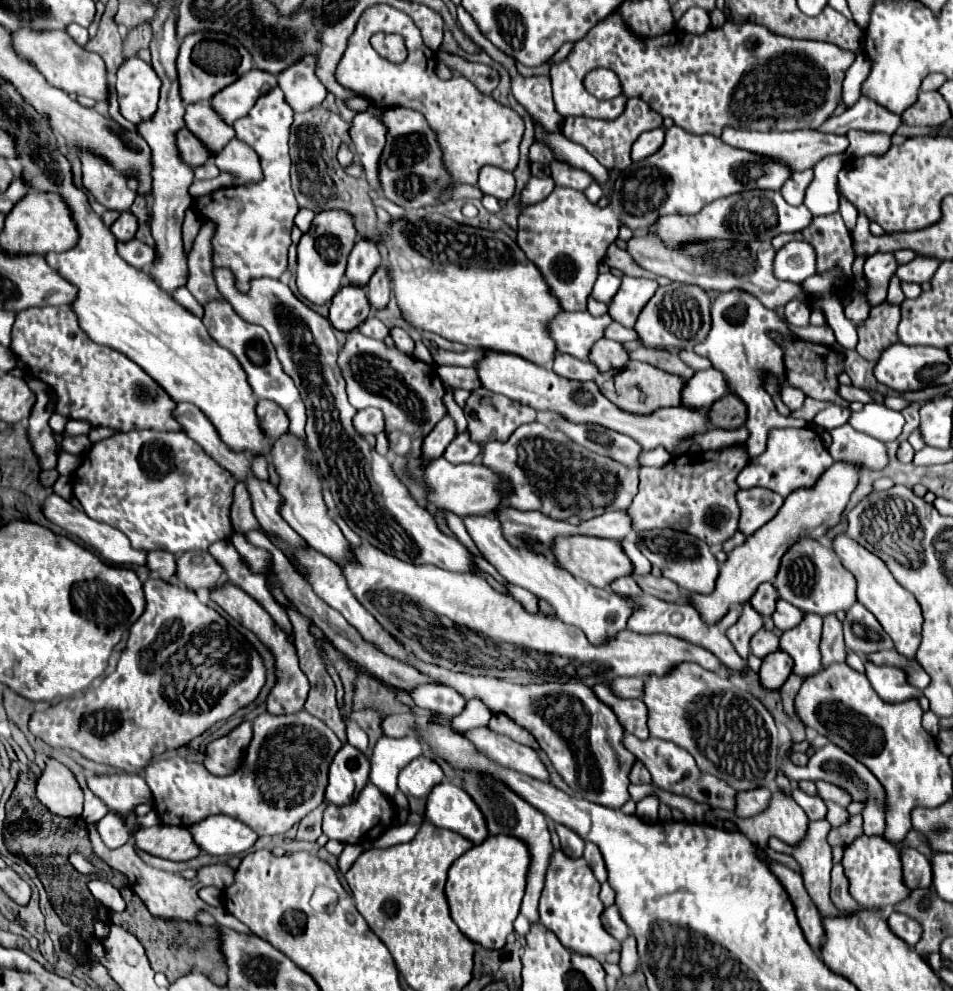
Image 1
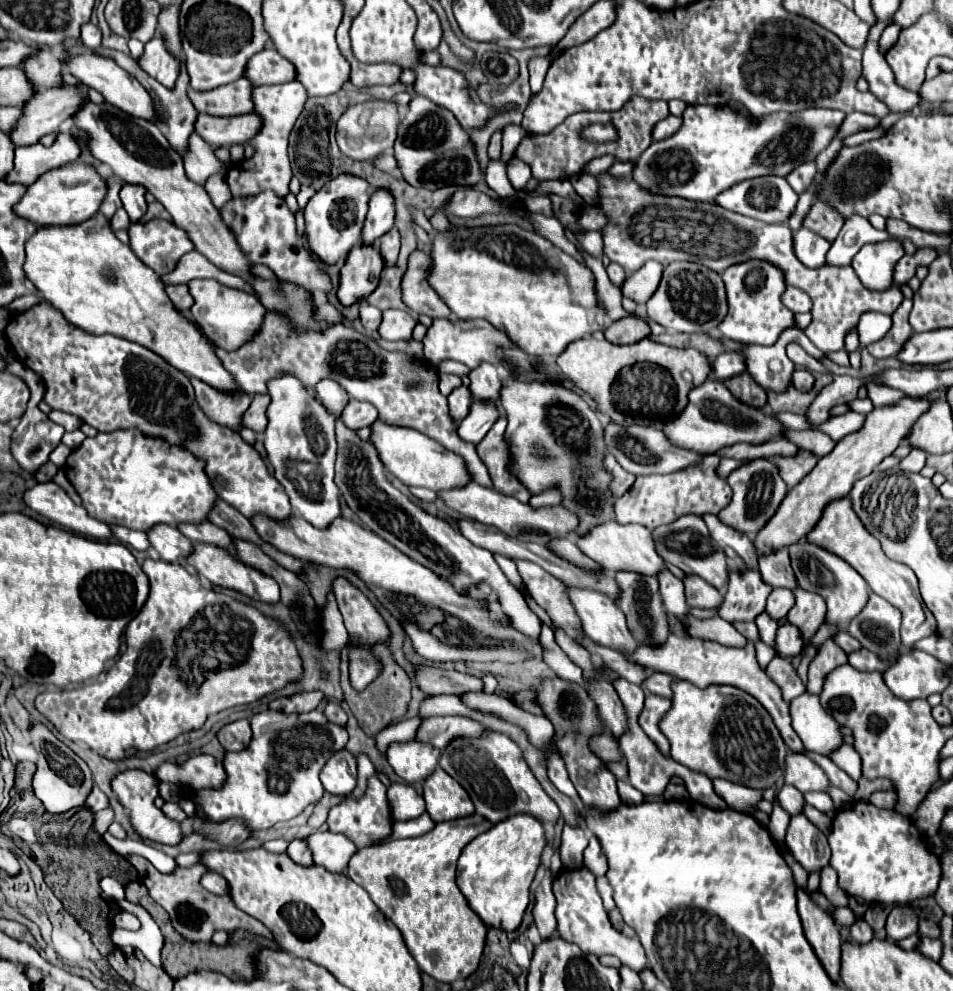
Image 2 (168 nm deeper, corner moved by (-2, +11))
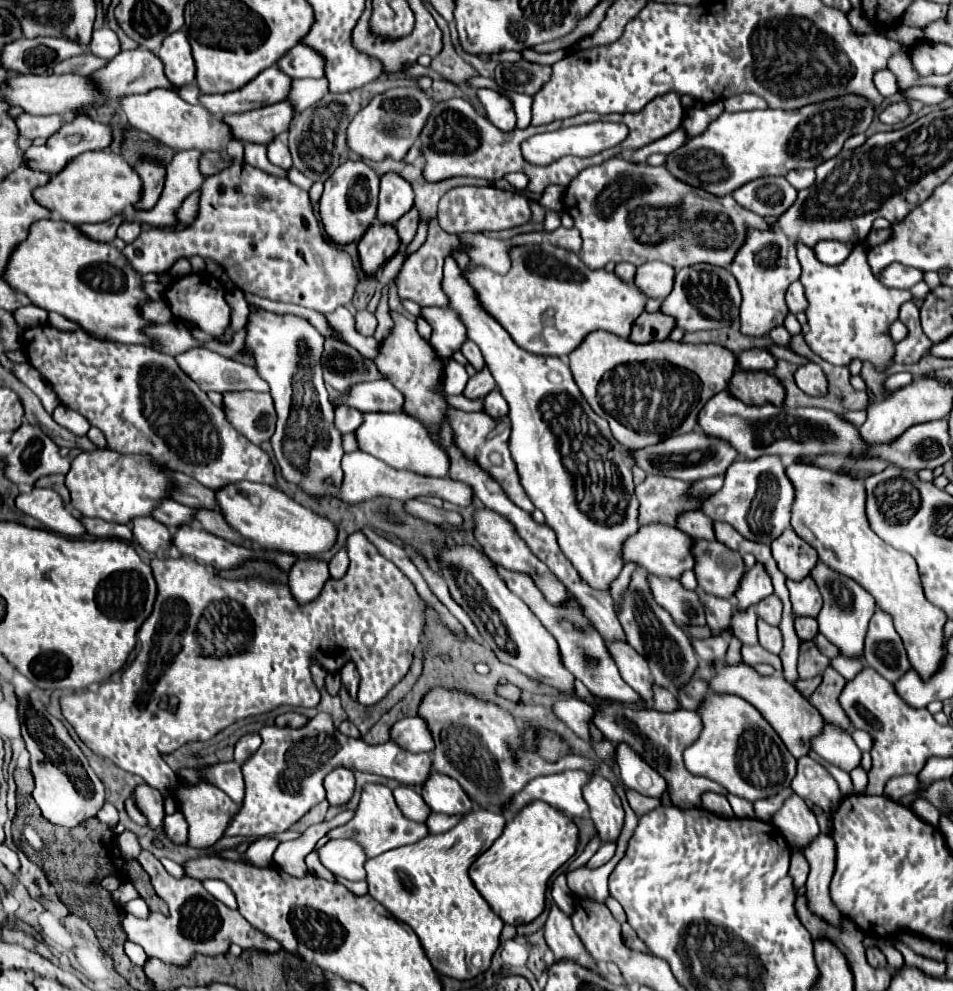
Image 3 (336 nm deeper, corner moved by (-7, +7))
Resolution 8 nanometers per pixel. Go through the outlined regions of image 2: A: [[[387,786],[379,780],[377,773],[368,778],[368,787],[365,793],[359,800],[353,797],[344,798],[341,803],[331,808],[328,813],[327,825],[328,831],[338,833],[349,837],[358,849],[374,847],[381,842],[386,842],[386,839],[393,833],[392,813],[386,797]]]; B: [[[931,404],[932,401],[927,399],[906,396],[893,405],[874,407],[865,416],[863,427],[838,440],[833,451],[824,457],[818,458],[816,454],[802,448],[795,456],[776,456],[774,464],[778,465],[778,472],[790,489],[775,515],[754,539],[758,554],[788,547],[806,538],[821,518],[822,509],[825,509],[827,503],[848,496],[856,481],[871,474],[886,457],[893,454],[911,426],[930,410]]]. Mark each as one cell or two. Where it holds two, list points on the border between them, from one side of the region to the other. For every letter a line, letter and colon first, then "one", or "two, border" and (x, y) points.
A: one
B: two, border (818, 458), (807, 474), (790, 488)

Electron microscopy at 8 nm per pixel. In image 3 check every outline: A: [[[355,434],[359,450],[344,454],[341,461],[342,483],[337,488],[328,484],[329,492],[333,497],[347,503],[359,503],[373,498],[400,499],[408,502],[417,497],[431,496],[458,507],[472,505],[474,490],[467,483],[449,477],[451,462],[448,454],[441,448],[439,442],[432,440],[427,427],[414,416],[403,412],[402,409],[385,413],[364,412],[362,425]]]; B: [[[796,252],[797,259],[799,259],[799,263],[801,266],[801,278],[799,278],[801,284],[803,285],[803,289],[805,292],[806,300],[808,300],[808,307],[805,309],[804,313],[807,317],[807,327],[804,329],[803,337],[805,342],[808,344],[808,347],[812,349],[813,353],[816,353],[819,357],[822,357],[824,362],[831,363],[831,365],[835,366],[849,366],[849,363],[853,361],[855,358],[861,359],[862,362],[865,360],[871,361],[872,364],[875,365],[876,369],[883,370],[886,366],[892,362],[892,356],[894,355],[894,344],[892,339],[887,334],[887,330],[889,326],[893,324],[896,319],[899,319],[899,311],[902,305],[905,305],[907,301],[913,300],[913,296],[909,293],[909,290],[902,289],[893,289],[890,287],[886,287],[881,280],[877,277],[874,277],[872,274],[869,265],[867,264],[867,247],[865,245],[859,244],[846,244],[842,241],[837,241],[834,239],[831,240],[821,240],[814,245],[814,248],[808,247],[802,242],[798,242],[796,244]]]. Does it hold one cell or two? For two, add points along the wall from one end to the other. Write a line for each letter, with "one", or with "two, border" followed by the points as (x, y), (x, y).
A: two, border (359, 450), (375, 456), (394, 468), (410, 470), (426, 476), (448, 476)
B: two, border (853, 245), (846, 258), (831, 265), (821, 262), (813, 254), (813, 248)

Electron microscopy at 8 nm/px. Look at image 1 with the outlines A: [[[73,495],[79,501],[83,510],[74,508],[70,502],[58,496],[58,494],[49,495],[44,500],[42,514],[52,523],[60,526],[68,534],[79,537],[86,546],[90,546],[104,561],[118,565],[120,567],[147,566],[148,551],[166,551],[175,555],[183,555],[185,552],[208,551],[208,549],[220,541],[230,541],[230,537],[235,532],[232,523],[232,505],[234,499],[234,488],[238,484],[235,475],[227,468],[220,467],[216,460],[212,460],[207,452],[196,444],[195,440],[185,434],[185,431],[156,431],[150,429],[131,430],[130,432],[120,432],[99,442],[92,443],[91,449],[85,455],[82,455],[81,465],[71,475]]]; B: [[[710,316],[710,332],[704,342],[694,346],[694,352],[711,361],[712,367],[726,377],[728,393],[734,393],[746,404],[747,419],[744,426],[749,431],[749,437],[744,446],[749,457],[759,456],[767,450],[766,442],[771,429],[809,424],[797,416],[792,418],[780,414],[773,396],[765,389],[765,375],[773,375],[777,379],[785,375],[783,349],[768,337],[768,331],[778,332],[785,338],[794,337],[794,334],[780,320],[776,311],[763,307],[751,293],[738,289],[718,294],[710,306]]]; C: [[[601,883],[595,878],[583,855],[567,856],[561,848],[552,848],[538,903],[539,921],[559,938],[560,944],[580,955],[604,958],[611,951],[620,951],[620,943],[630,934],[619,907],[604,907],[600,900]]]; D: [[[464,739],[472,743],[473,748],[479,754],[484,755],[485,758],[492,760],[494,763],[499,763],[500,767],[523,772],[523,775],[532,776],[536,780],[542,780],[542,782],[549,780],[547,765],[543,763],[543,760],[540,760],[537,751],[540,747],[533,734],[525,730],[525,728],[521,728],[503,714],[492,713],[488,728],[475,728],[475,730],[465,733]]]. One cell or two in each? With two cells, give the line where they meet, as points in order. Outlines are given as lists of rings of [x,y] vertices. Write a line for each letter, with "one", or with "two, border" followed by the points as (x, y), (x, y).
A: two, border (82, 510), (93, 519), (118, 529), (133, 546), (142, 547), (147, 551)
B: one
C: two, border (604, 907), (601, 913), (602, 927), (620, 942)
D: two, border (488, 728), (506, 735), (517, 742), (529, 745), (536, 750)

